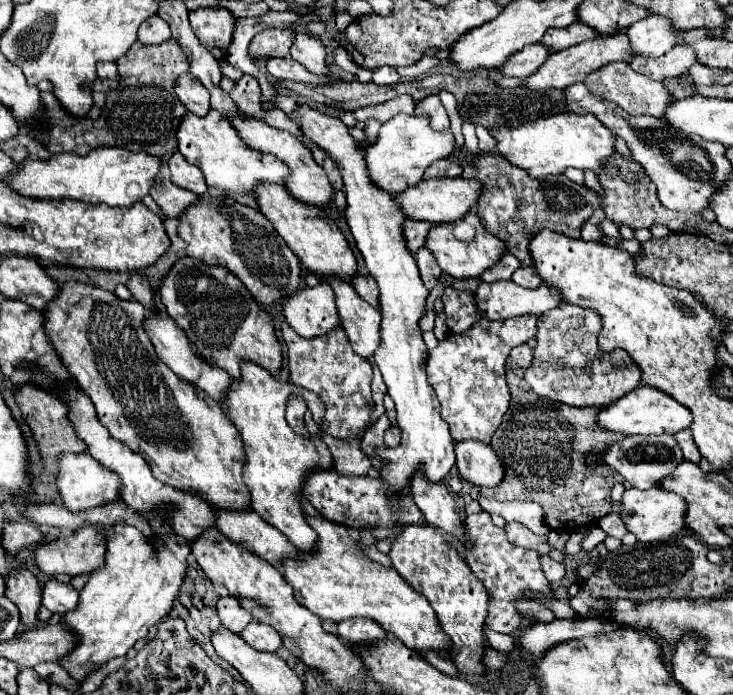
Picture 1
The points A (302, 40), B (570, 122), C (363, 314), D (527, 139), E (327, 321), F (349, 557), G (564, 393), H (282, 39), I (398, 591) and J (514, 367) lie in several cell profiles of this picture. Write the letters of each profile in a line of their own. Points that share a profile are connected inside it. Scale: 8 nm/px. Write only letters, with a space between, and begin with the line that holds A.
A
B D
C
E
F I
G
H
J

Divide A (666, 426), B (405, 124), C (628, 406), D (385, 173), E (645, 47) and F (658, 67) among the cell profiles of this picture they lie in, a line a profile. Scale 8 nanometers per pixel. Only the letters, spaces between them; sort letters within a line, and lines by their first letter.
A C
B D
E
F

